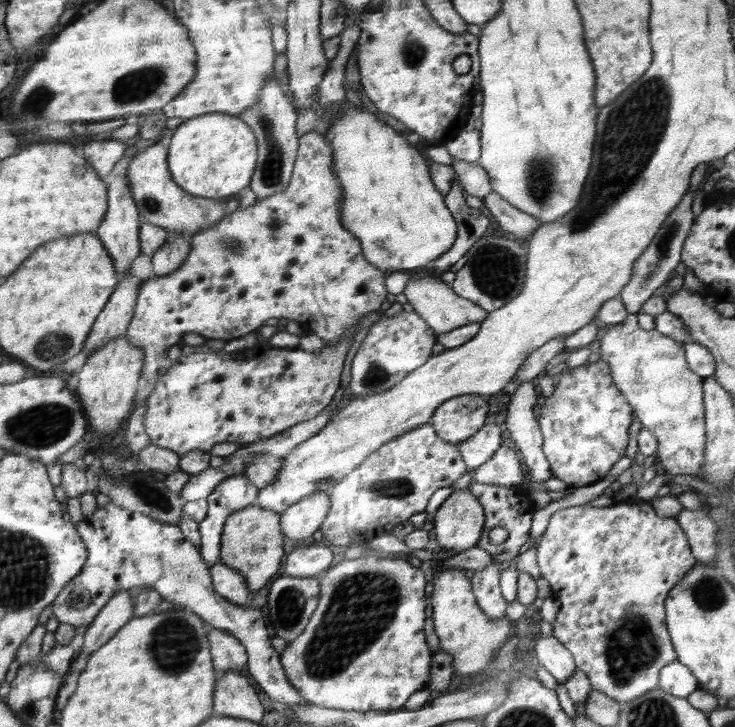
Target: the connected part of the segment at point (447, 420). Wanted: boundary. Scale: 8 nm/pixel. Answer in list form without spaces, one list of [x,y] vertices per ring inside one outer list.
[[[482,395],[449,399],[431,416],[430,424],[444,441],[462,444],[486,426],[492,413],[488,401],[488,397]]]

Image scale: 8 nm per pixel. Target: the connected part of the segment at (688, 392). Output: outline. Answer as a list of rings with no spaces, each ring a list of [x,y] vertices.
[[[637,313],[628,314],[627,318],[621,323],[613,325],[600,341],[600,348],[598,350],[598,355],[595,359],[602,361],[607,361],[608,365],[611,366],[613,378],[615,378],[616,386],[619,386],[620,390],[623,392],[623,396],[628,402],[630,402],[632,409],[635,410],[638,421],[640,421],[640,426],[644,429],[650,430],[658,440],[657,448],[657,458],[659,459],[662,468],[665,472],[672,475],[677,474],[688,474],[688,476],[699,476],[701,468],[704,464],[704,440],[707,440],[707,436],[704,436],[704,408],[702,408],[702,378],[690,369],[686,360],[686,342],[680,342],[674,340],[672,337],[664,336],[664,333],[658,332],[656,329],[645,330],[638,325]]]

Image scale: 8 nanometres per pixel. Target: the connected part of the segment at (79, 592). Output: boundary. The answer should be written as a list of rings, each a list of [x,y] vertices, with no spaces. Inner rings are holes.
[[[106,504],[96,514],[85,517],[77,526],[87,541],[90,556],[82,574],[62,591],[53,604],[56,618],[64,624],[92,626],[112,595],[134,586],[152,586],[166,602],[182,606],[213,628],[232,633],[247,651],[247,669],[269,698],[285,705],[312,705],[288,681],[280,654],[272,646],[260,609],[246,608],[226,600],[211,584],[211,571],[199,547],[183,536],[179,525],[158,521],[147,513],[120,505]]]

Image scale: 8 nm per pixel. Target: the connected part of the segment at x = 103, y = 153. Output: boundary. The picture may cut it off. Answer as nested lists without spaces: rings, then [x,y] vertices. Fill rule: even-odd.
[[[107,138],[92,140],[90,143],[86,143],[84,147],[87,160],[95,165],[100,176],[105,176],[105,178],[110,174],[110,170],[114,168],[114,164],[122,158],[122,154],[126,150],[124,142]]]

